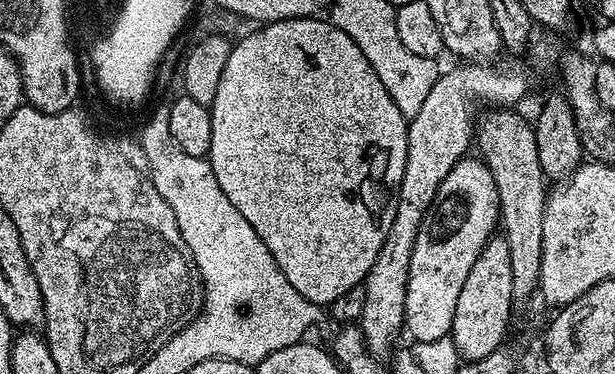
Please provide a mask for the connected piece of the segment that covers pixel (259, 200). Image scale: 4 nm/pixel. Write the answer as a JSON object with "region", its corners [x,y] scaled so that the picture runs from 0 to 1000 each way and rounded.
{"region":[[[517,43],[478,45],[468,56],[444,56],[426,72],[415,72],[403,99],[395,99],[377,118],[372,168],[366,168],[366,190],[359,198],[359,222],[353,233],[353,254],[341,281],[346,318],[346,382],[340,428],[346,447],[346,468],[353,489],[359,489],[359,511],[366,511],[372,543],[398,575],[398,596],[424,628],[424,650],[437,660],[437,682],[450,693],[450,714],[502,799],[511,816],[537,821],[541,799],[561,789],[574,767],[589,762],[600,735],[600,714],[607,714],[607,693],[613,693],[613,671],[620,671],[620,650],[626,650],[626,628],[633,628],[633,607],[642,572],[642,529],[652,500],[652,479],[659,468],[659,425],[662,422],[662,337],[663,316],[646,297],[646,275],[626,243],[626,222],[613,211],[613,190],[600,179],[600,158],[587,147],[587,126],[561,94],[537,53],[517,56]]]}

